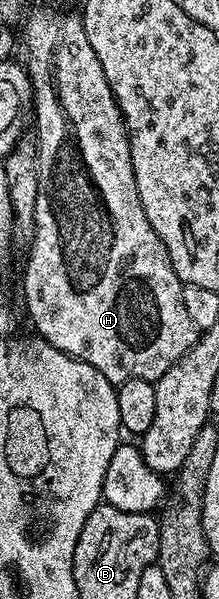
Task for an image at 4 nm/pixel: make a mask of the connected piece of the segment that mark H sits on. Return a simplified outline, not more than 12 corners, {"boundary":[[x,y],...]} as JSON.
{"boundary":[[67,17],[23,278],[38,335],[118,386],[201,332],[123,111]]}

